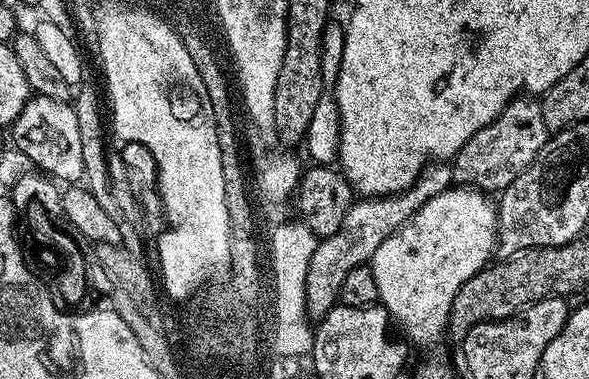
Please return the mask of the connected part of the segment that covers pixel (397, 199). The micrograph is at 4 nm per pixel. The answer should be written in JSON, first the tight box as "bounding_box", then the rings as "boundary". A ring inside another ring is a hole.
{"bounding_box":[305,163,452,318],"boundary":[[[431,163],[414,185],[403,190],[402,193],[391,193],[388,197],[364,197],[352,203],[341,227],[337,227],[333,235],[324,237],[318,242],[309,262],[308,275],[305,277],[305,303],[308,318],[324,317],[330,309],[334,309],[345,275],[349,275],[353,267],[368,264],[377,247],[381,247],[381,243],[385,243],[389,235],[399,230],[426,201],[433,199],[433,195],[441,195],[441,191],[452,188],[452,185],[450,164]]]}

